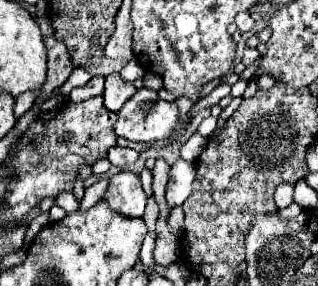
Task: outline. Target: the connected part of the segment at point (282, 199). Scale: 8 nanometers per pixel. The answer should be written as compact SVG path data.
M281 184L275 190L275 202L277 202L277 208L287 208L289 204L293 204L293 186Z

